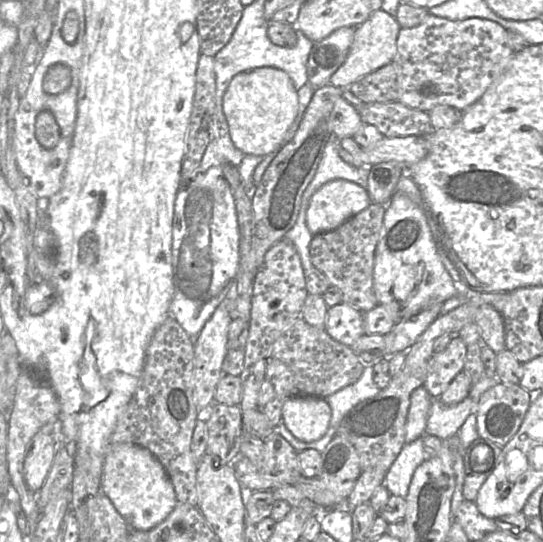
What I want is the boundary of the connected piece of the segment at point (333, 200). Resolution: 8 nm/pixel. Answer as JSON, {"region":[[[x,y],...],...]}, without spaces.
{"region":[[[344,179],[324,184],[310,199],[306,222],[313,235],[336,229],[371,204],[366,188]]]}

